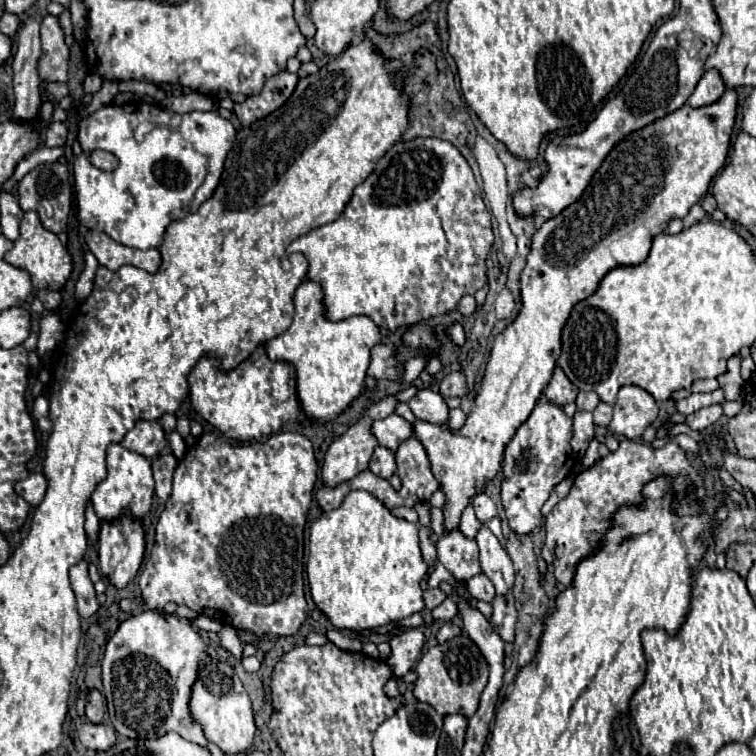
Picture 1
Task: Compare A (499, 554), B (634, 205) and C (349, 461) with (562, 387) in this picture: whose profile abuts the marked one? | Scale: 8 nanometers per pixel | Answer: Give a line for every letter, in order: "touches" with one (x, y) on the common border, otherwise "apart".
A: apart
B: touches (550, 378)
C: apart

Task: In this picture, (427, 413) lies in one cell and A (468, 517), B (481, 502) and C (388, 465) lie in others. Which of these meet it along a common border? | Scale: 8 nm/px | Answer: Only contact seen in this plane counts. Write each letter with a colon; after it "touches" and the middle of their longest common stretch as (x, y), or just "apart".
A: apart
B: apart
C: apart

